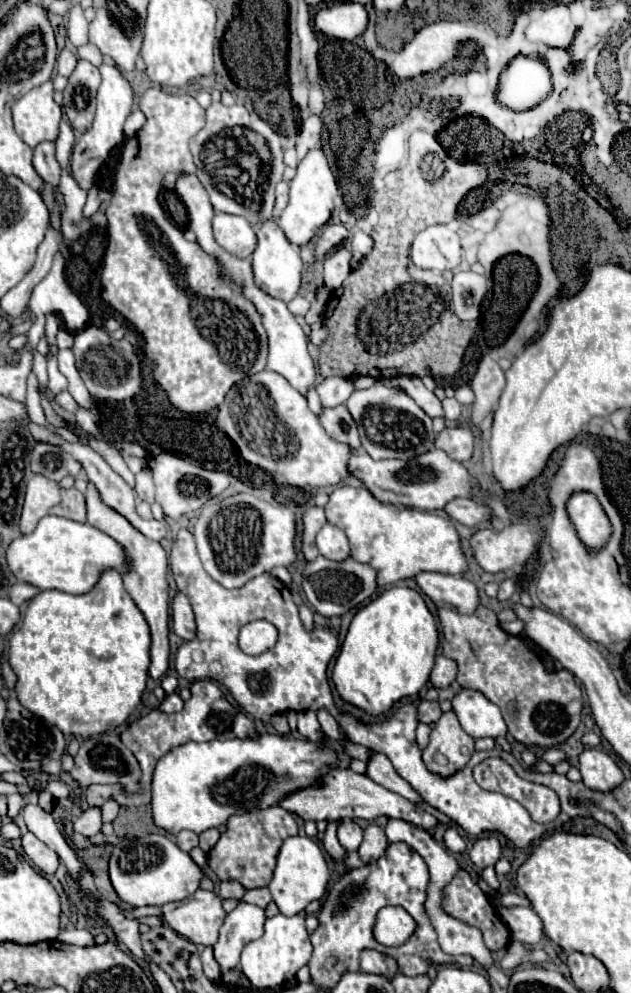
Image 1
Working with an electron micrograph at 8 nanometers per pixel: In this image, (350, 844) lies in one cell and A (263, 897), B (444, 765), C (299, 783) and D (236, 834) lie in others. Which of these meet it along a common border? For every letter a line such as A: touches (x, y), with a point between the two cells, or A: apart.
A: apart
B: apart
C: apart
D: apart

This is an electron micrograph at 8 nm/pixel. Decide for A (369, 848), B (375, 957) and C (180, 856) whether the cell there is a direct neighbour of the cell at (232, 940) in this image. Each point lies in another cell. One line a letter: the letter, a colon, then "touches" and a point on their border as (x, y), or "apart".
A: apart
B: apart
C: apart

